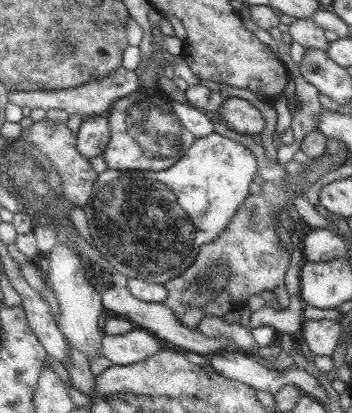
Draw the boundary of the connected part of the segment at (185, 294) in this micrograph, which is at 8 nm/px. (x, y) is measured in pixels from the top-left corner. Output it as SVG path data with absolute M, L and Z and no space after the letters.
M273 183L261 185L260 195L248 197L236 217L219 239L204 244L195 263L182 276L169 280L164 287L168 290L163 304L188 329L198 329L201 321L209 315L224 317L229 311L240 311L249 298L264 291L286 293L284 275L290 265L290 255L280 248L276 232L276 214L292 206L292 197Z

